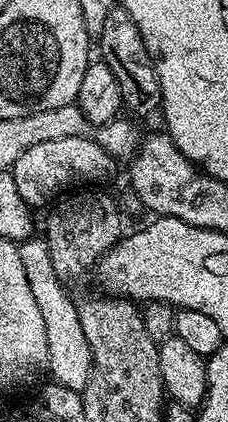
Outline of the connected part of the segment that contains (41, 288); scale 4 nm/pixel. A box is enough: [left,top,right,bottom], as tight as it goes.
[18,238,91,392]

